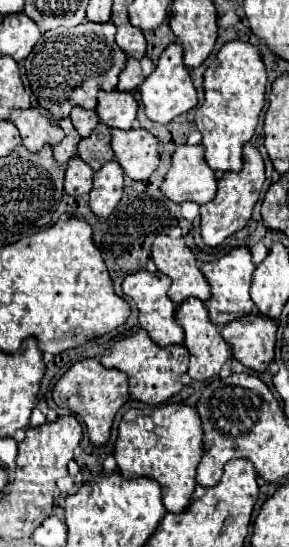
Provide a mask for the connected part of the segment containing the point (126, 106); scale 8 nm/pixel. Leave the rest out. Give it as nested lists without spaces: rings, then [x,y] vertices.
[[[100,91],[98,93],[98,119],[106,123],[110,129],[132,129],[132,123],[136,119],[138,103],[132,93],[122,91]]]

